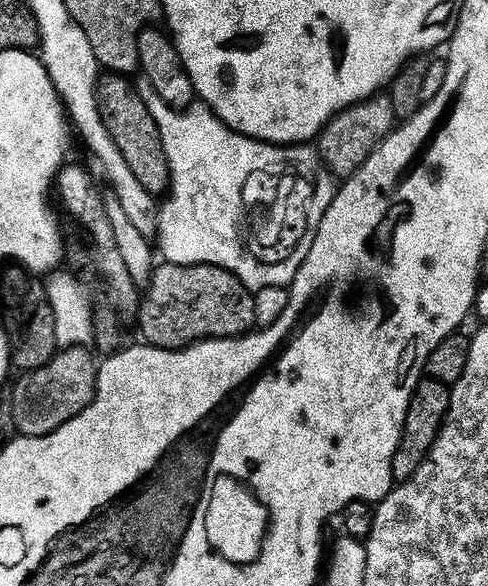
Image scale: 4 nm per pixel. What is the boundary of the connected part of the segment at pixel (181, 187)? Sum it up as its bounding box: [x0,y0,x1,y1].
[137,82,328,292]

